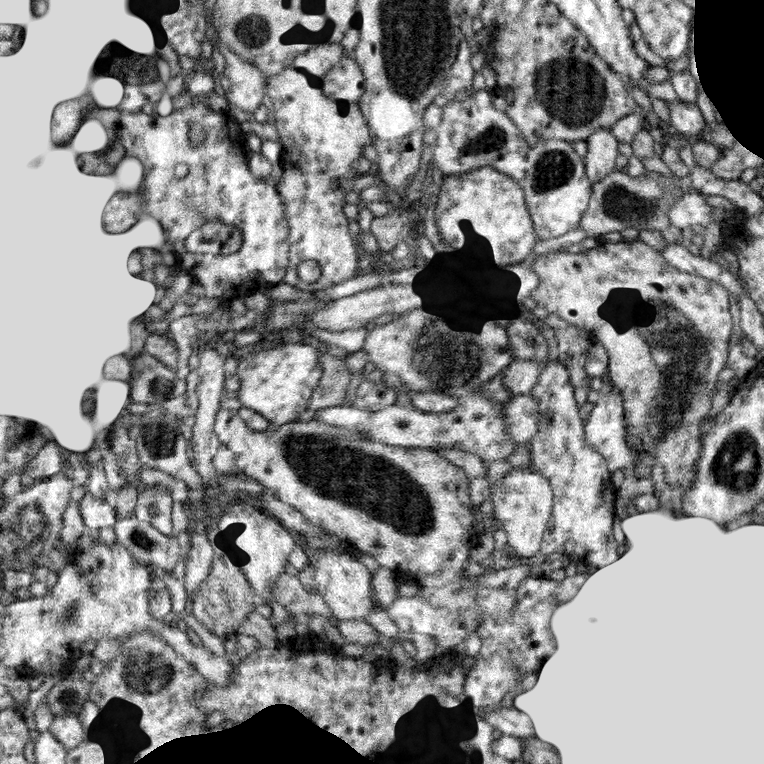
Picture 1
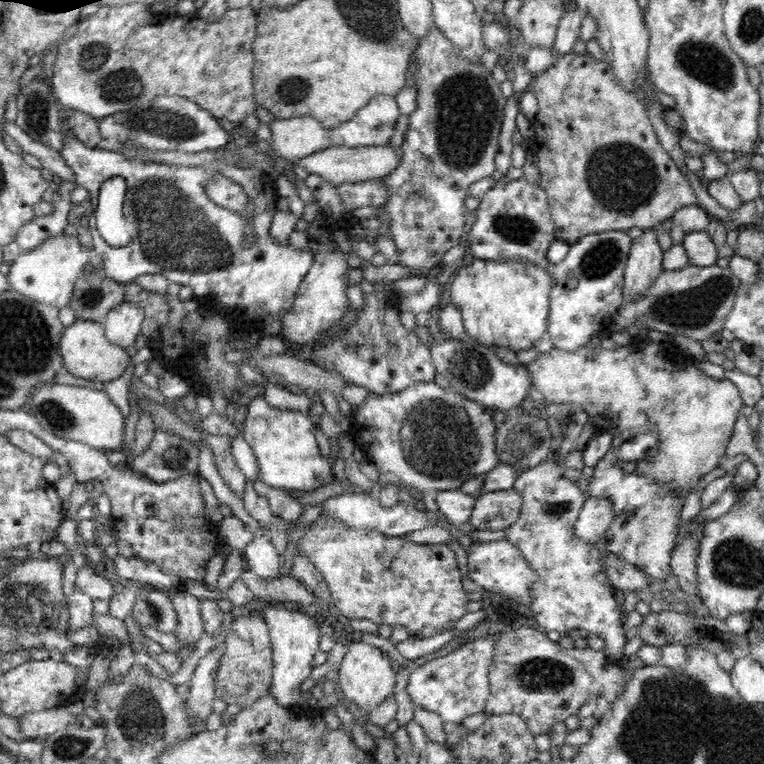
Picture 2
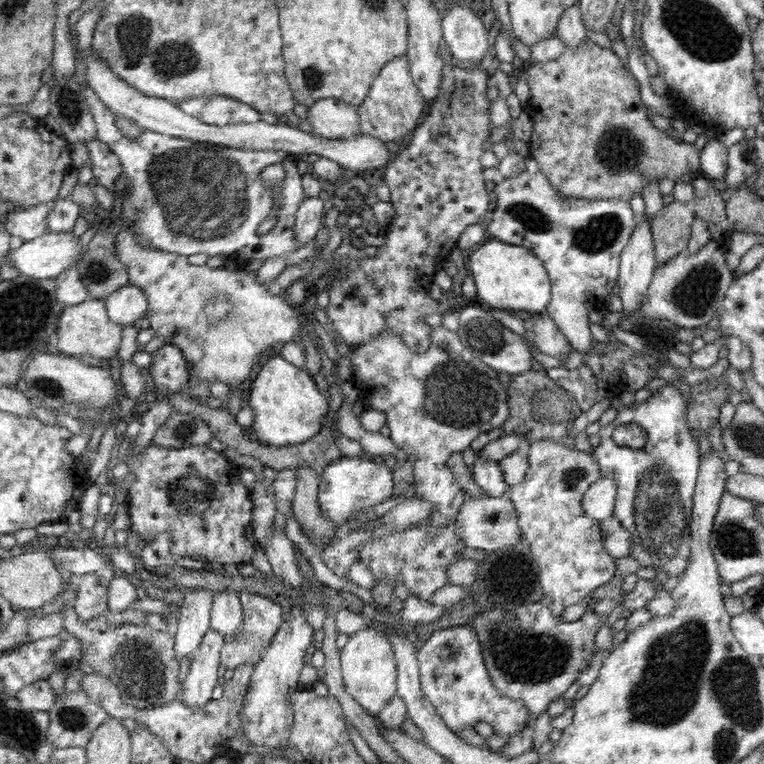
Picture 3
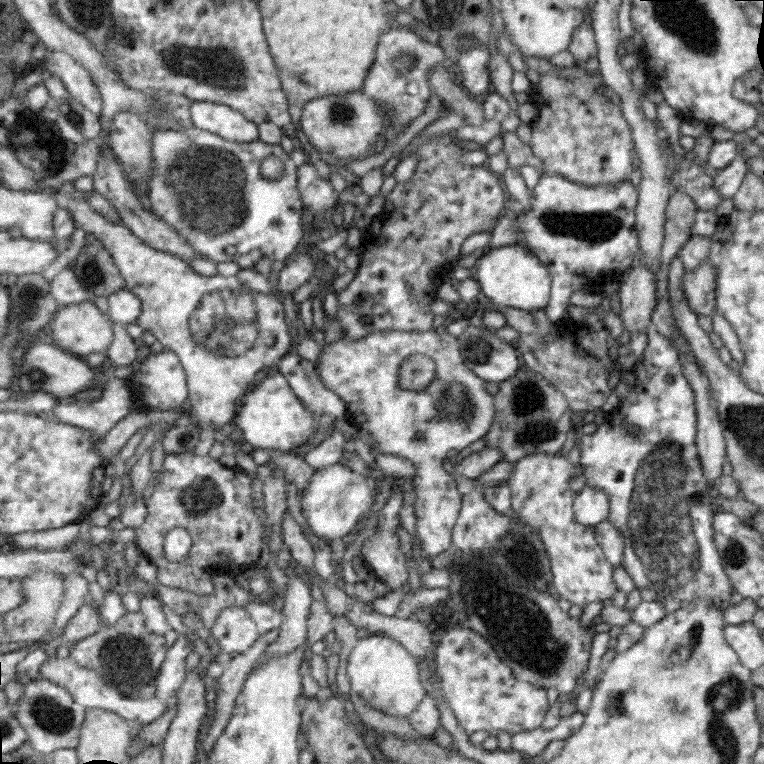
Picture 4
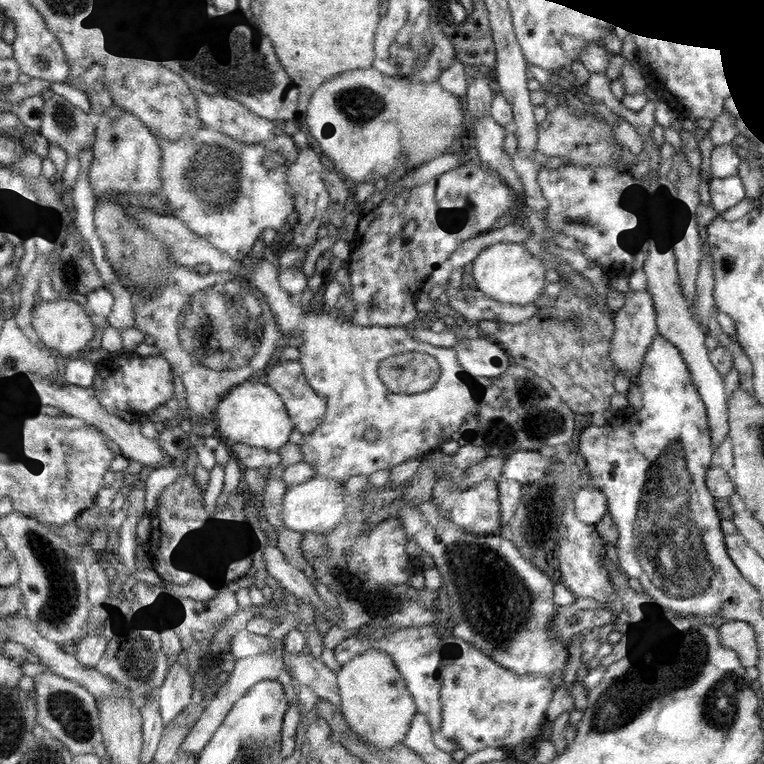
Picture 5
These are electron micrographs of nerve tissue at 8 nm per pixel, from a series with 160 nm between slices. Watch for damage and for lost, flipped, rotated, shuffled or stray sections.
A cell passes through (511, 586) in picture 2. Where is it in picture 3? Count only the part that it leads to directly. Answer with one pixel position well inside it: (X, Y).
(490, 525)

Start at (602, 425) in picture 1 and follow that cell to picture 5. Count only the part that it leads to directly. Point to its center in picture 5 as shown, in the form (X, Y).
(590, 506)

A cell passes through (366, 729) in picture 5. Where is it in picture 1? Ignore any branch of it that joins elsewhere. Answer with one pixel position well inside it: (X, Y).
(344, 584)

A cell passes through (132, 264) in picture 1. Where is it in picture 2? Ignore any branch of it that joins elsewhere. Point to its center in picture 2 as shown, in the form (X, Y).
(123, 325)

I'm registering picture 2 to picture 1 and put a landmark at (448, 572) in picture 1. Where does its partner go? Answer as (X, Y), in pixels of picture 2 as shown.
(447, 642)

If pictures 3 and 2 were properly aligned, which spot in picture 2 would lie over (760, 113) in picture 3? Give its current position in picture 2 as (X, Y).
(761, 143)

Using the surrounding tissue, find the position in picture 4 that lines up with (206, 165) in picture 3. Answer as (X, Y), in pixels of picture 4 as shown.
(200, 171)

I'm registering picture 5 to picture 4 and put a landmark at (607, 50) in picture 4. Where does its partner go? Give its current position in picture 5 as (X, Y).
(610, 53)

